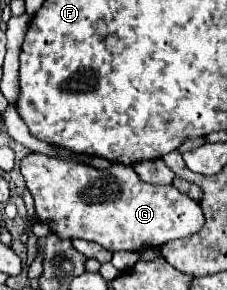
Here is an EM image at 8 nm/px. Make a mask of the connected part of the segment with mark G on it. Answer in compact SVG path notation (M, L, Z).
M31 152L29 156L21 160L21 174L33 196L35 212L39 220L47 224L53 234L57 234L59 238L67 238L67 240L79 238L87 242L97 242L109 252L117 252L117 250L141 252L147 248L159 248L171 240L197 234L205 224L199 202L177 192L175 186L149 186L141 182L131 166L111 164L107 170L97 170L97 168L83 166L77 162L67 162L67 160L47 156L47 154Z

